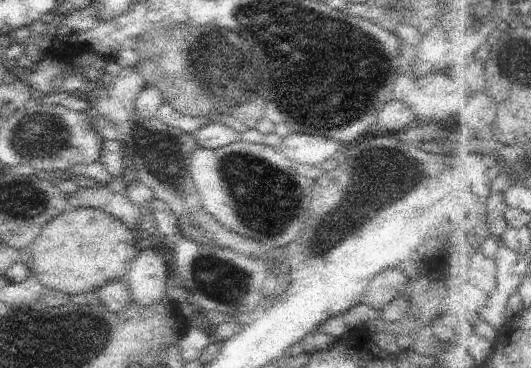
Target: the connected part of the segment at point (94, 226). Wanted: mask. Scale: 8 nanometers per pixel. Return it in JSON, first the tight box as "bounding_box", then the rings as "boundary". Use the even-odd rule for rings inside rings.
{"bounding_box":[28,207,141,295],"boundary":[[[91,207],[70,208],[44,224],[41,232],[28,246],[32,256],[32,270],[44,287],[68,295],[98,291],[102,286],[126,276],[131,261],[141,249],[137,246],[135,232],[128,229],[120,220],[117,220],[108,212]]]}

